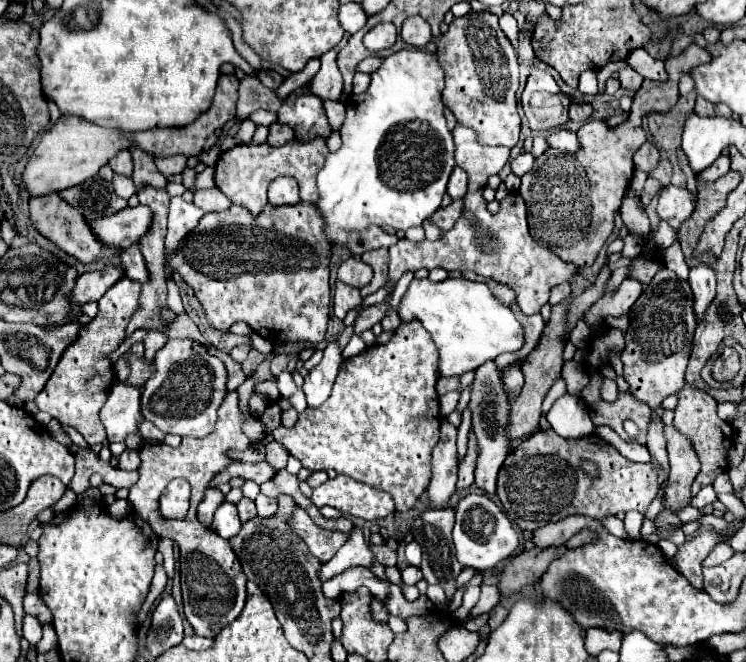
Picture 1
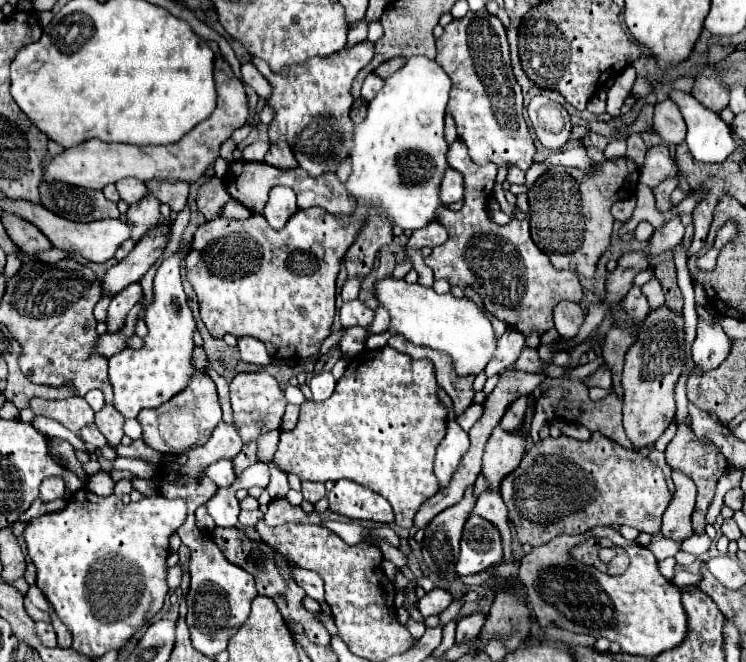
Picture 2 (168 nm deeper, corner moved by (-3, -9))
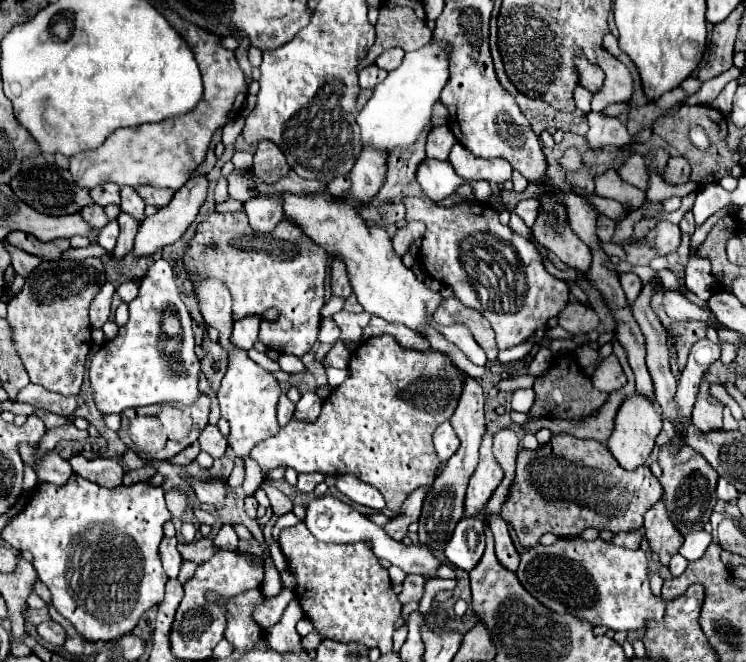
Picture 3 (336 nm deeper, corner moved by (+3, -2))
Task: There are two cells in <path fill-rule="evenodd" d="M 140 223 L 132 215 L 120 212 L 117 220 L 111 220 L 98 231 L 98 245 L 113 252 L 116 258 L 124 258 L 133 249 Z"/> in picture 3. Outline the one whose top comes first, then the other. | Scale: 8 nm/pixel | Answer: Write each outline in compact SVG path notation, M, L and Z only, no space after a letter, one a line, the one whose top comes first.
M122 211L117 218L117 223L119 225L119 235L113 255L116 258L124 258L133 249L135 237L141 222L132 217L132 215Z
M111 220L106 227L103 227L98 232L98 245L108 252L113 252L119 235L117 220Z

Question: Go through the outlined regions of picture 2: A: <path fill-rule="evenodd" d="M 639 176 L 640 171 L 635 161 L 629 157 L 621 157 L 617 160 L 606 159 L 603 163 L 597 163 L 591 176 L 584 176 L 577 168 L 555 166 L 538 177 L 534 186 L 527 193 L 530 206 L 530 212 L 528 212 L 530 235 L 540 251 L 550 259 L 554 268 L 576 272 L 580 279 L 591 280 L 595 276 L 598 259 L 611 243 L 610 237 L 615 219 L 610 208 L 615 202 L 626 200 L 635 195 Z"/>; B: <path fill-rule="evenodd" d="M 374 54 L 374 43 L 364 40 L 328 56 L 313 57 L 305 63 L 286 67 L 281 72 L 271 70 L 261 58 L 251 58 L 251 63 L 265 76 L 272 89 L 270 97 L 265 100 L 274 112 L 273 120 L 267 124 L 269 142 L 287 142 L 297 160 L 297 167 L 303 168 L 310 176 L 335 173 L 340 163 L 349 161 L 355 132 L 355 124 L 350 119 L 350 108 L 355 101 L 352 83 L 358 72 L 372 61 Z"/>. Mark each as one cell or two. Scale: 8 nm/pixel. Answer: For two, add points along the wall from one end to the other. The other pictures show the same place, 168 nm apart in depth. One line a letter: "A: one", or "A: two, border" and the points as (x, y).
A: one
B: one

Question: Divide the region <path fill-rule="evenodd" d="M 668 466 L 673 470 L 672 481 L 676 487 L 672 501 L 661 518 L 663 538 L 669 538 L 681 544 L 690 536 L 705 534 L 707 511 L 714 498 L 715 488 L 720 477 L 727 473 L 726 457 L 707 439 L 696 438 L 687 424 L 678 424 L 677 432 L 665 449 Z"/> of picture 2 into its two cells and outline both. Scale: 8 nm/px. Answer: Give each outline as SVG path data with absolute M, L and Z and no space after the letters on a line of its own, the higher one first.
M678 424L677 432L668 443L665 449L665 458L668 466L673 471L682 472L682 474L691 478L697 488L694 511L692 511L692 529L694 534L705 534L707 525L707 511L714 498L715 488L718 485L720 477L727 473L726 457L721 454L720 450L707 439L696 438L694 431L687 424Z
M672 471L671 476L676 492L661 518L661 533L663 538L669 538L681 544L682 541L694 535L691 517L697 488L693 480L682 472Z

